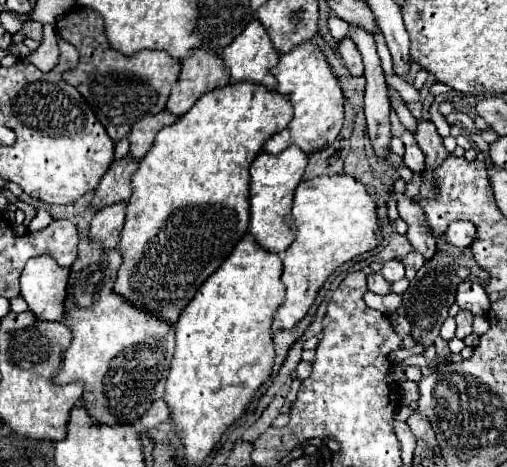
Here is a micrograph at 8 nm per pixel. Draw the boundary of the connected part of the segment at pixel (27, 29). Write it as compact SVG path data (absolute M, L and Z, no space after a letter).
M25 20L23 22L23 26L21 26L21 30L19 30L19 34L23 34L23 36L27 36L27 38L33 38L33 40L41 40L41 24L35 24L35 20Z

